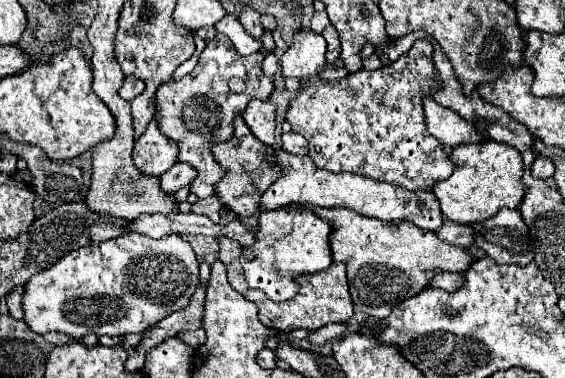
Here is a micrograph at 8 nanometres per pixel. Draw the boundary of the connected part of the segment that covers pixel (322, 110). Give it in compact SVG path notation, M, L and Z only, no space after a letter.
M417 40L413 48L393 64L387 64L379 70L367 72L359 70L349 74L343 80L327 82L321 78L311 78L293 100L287 110L287 122L293 132L299 132L309 142L309 158L317 168L327 168L331 172L353 172L377 182L389 182L407 190L431 190L439 180L445 180L453 174L453 164L443 152L441 144L427 134L421 100L429 96L439 82L433 82L433 46L427 40Z

